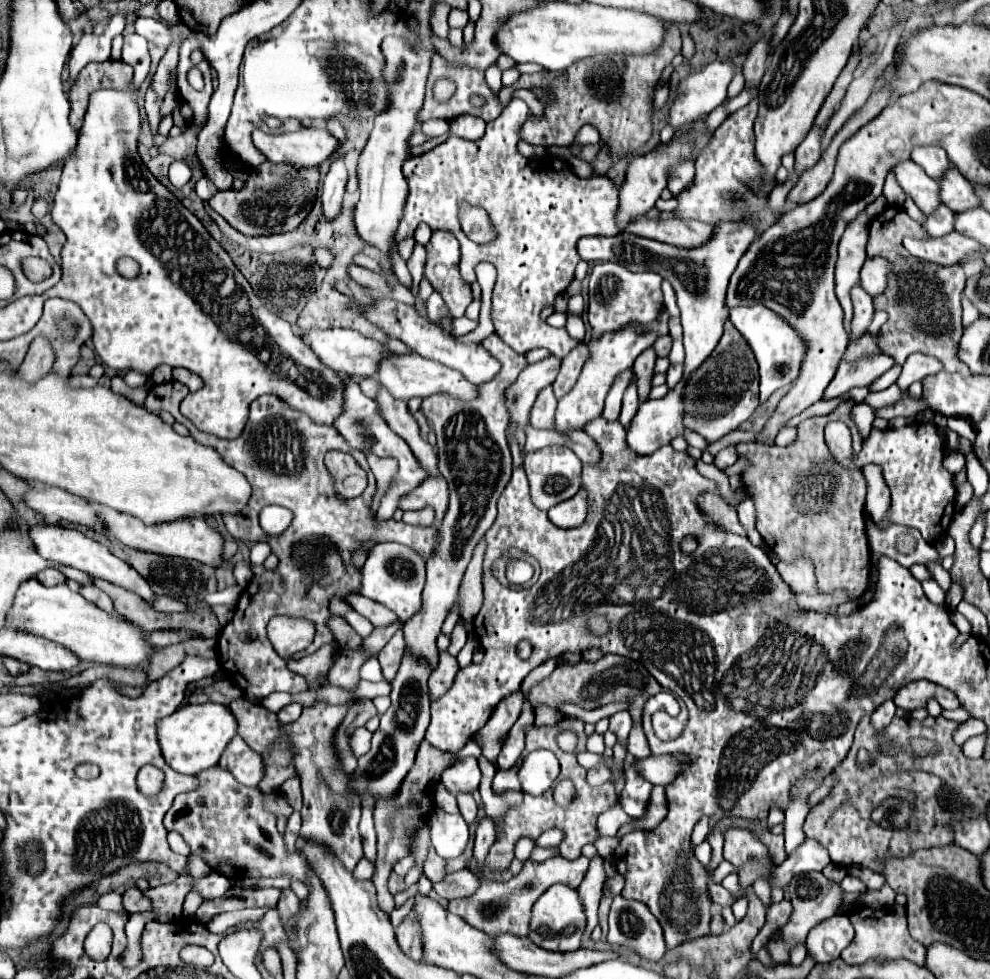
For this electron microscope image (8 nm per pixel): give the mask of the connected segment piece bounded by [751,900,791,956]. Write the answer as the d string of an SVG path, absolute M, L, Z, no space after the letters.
M781 900L779 904L773 904L769 906L767 910L767 922L765 926L759 930L757 934L757 940L759 942L753 942L751 944L751 954L757 956L757 952L765 946L765 942L775 934L777 928L781 928L787 920L789 920L789 914L791 914L791 902L789 900Z

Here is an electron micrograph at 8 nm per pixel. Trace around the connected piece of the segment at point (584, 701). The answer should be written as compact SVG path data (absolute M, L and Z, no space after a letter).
M607 654L599 658L597 662L579 662L575 666L555 668L549 678L545 678L537 688L529 692L529 702L531 704L547 702L553 708L557 708L561 702L573 702L587 710L593 710L597 706L611 704L611 702L627 702L633 722L641 724L641 716L643 716L641 712L645 702L659 692L665 692L665 688L645 670L645 666L629 658Z

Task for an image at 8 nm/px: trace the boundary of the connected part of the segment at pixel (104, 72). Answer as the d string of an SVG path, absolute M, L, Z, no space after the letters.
M107 60L101 64L87 64L81 74L77 76L77 82L73 84L69 92L71 100L71 124L75 128L81 128L83 114L87 110L89 94L97 88L129 88L133 78L133 68L125 64L123 60Z

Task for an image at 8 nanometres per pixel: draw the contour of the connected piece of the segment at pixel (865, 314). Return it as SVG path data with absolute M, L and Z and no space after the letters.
M853 288L851 290L851 300L853 300L853 308L855 308L851 338L859 338L867 330L867 326L871 322L871 316L873 316L873 300L861 288Z

